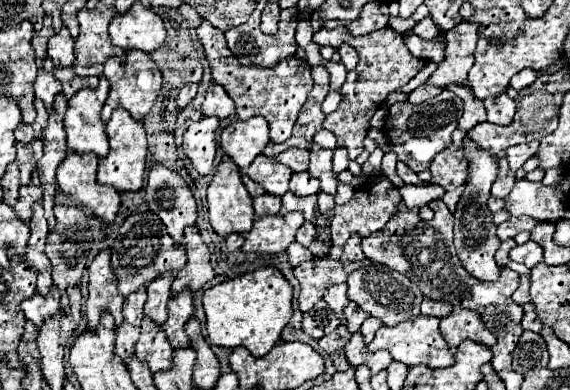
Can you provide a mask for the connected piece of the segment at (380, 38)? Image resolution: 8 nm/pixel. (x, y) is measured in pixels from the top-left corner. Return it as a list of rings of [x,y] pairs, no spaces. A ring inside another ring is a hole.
[[[337,26],[333,30],[321,28],[319,32],[313,34],[313,42],[317,42],[319,46],[329,44],[333,48],[339,48],[341,44],[349,44],[359,54],[357,68],[347,74],[347,80],[341,86],[339,108],[335,112],[331,112],[323,122],[323,128],[327,128],[329,132],[333,132],[337,136],[337,146],[345,146],[349,150],[349,160],[355,160],[363,152],[363,140],[367,136],[369,120],[375,114],[375,110],[383,104],[387,94],[391,94],[393,90],[399,90],[403,84],[407,84],[423,68],[425,60],[415,58],[409,52],[409,48],[405,46],[401,34],[389,26],[379,32],[371,32],[369,36],[361,36],[361,38],[351,36],[345,26]]]

